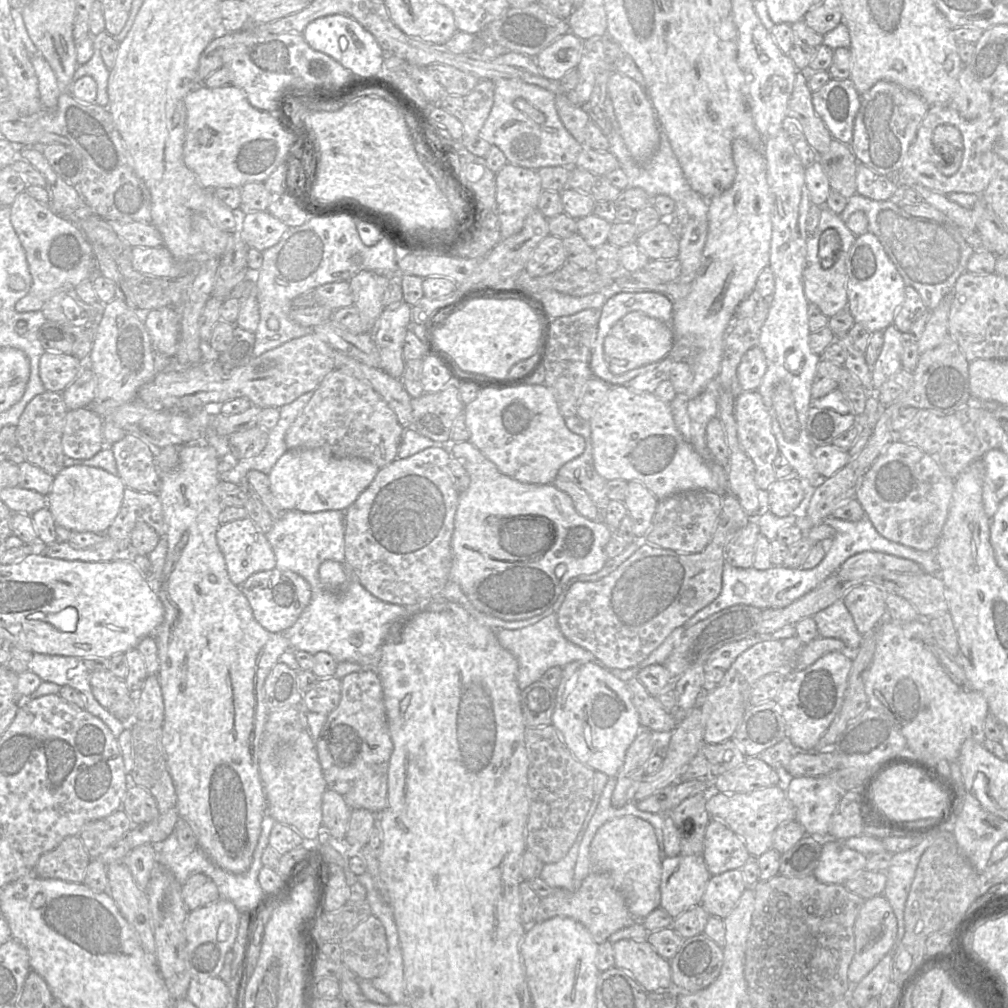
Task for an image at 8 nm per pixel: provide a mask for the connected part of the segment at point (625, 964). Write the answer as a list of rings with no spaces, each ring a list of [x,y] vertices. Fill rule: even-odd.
[[[622,939],[613,944],[615,967],[627,971],[648,993],[672,988],[670,961],[661,957],[645,941]]]

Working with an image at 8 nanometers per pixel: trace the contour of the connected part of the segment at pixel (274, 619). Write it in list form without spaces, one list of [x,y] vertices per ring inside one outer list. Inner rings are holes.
[[[290,570],[261,571],[252,574],[240,586],[246,596],[257,622],[266,630],[282,633],[300,617],[311,600],[311,588],[306,579]]]

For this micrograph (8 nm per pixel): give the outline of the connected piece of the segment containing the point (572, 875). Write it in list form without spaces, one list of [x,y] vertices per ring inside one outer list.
[[[598,801],[596,809],[594,810],[591,818],[589,819],[585,830],[582,829],[578,839],[573,844],[573,846],[571,847],[567,855],[558,862],[544,863],[539,878],[545,881],[550,887],[566,889],[568,891],[574,891],[578,887],[579,883],[595,869],[594,864],[592,863],[591,860],[589,849],[590,849],[591,841],[595,836],[597,830],[606,822],[611,821],[614,818],[618,818],[626,815],[633,815],[649,822],[654,827],[658,841],[662,849],[662,844],[663,844],[662,831],[663,831],[664,821],[665,821],[665,816],[663,815],[663,813],[650,813],[650,812],[640,811],[636,806],[636,801],[630,801],[621,807],[612,806],[609,807],[609,810],[604,810],[602,806],[599,806],[599,801]]]

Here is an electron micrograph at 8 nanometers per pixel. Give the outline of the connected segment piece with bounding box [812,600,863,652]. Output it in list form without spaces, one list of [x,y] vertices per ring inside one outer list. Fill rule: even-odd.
[[[842,600],[812,616],[816,623],[818,636],[841,640],[851,652],[856,652],[863,636],[858,632],[848,609]]]

